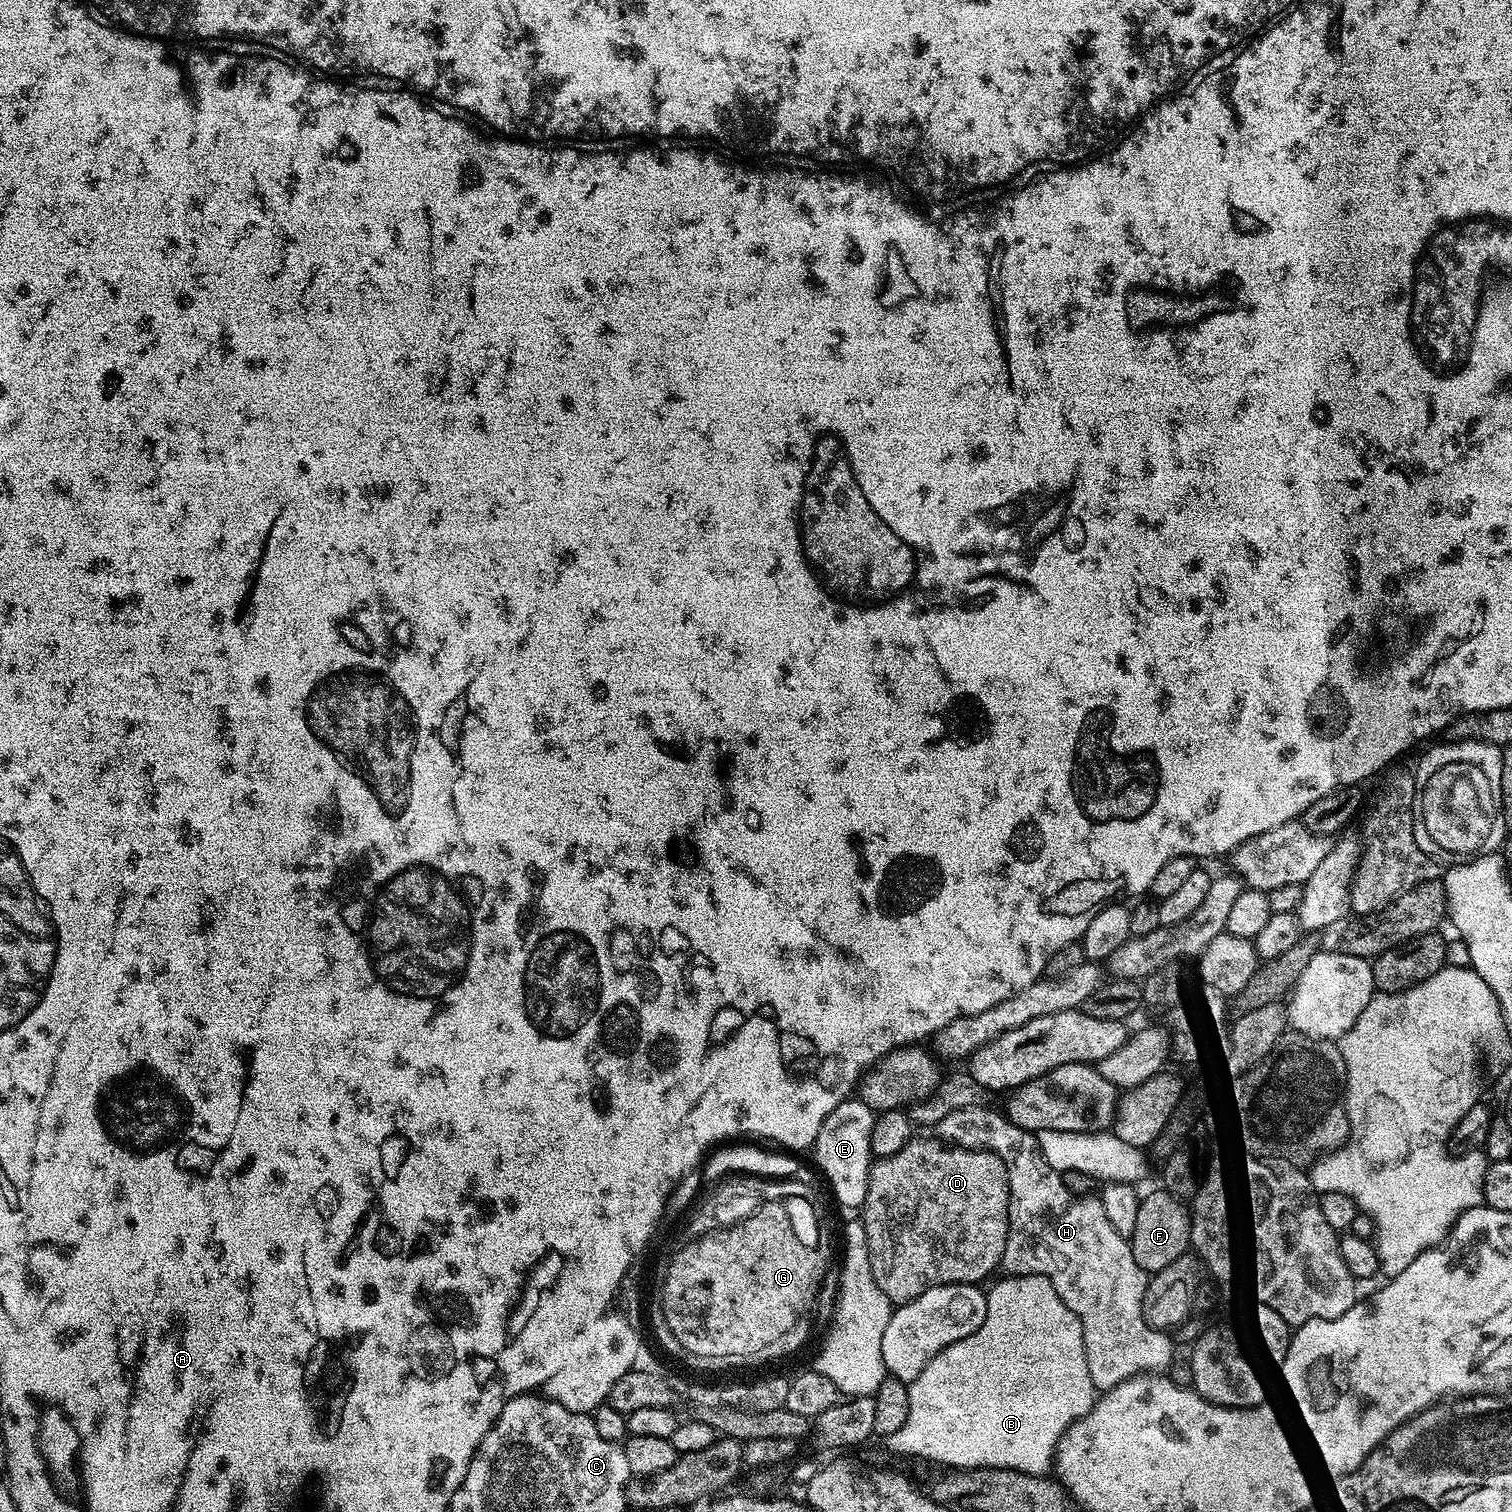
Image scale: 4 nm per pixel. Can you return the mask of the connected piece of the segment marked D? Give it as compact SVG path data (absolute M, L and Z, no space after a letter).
M913 1138L898 1154L890 1158L879 1158L869 1170L869 1188L866 1190L865 1202L862 1207L862 1223L866 1230L866 1242L869 1244L870 1266L874 1282L886 1294L893 1305L909 1304L914 1298L926 1294L934 1286L943 1284L979 1285L995 1268L1001 1267L1006 1250L1006 1234L1008 1233L1008 1179L1004 1164L992 1152L975 1152L968 1148L958 1148L940 1143L932 1138L920 1140Z

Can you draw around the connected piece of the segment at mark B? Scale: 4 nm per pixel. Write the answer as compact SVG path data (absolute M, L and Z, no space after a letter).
M1005 1275L991 1289L987 1289L986 1318L982 1326L974 1334L946 1346L948 1351L948 1380L944 1380L944 1436L920 1436L920 1458L937 1460L940 1466L954 1468L1009 1468L1018 1470L1022 1474L1045 1475L1053 1467L1056 1459L1056 1448L1065 1430L1075 1420L1080 1420L1092 1409L1094 1403L1094 1389L1090 1382L1090 1370L1086 1366L1086 1350L1082 1338L1082 1322L1078 1322L1076 1315L1058 1298L1058 1294L1045 1276L1009 1276Z

